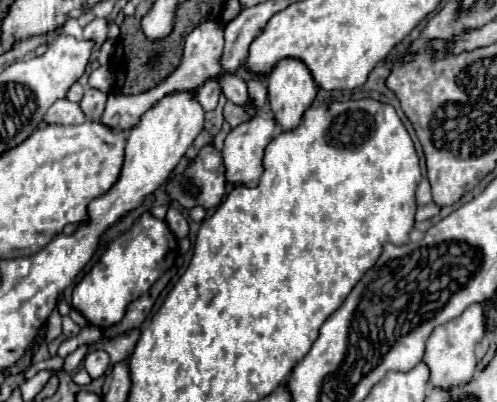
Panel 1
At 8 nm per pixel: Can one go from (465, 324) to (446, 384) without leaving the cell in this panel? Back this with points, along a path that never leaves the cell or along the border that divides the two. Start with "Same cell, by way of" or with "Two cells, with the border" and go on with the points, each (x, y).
Same cell, by way of (453, 351), (447, 381)

